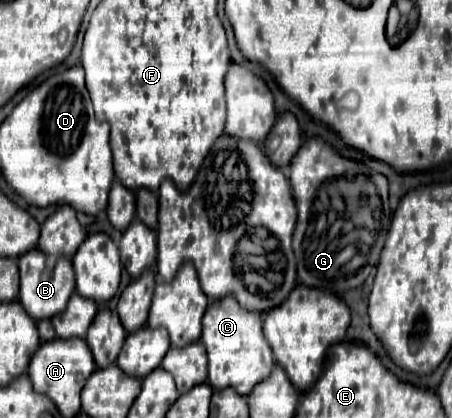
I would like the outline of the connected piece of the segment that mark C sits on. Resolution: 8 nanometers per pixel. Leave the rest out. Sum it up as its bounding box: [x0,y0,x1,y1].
[200,294,274,396]

